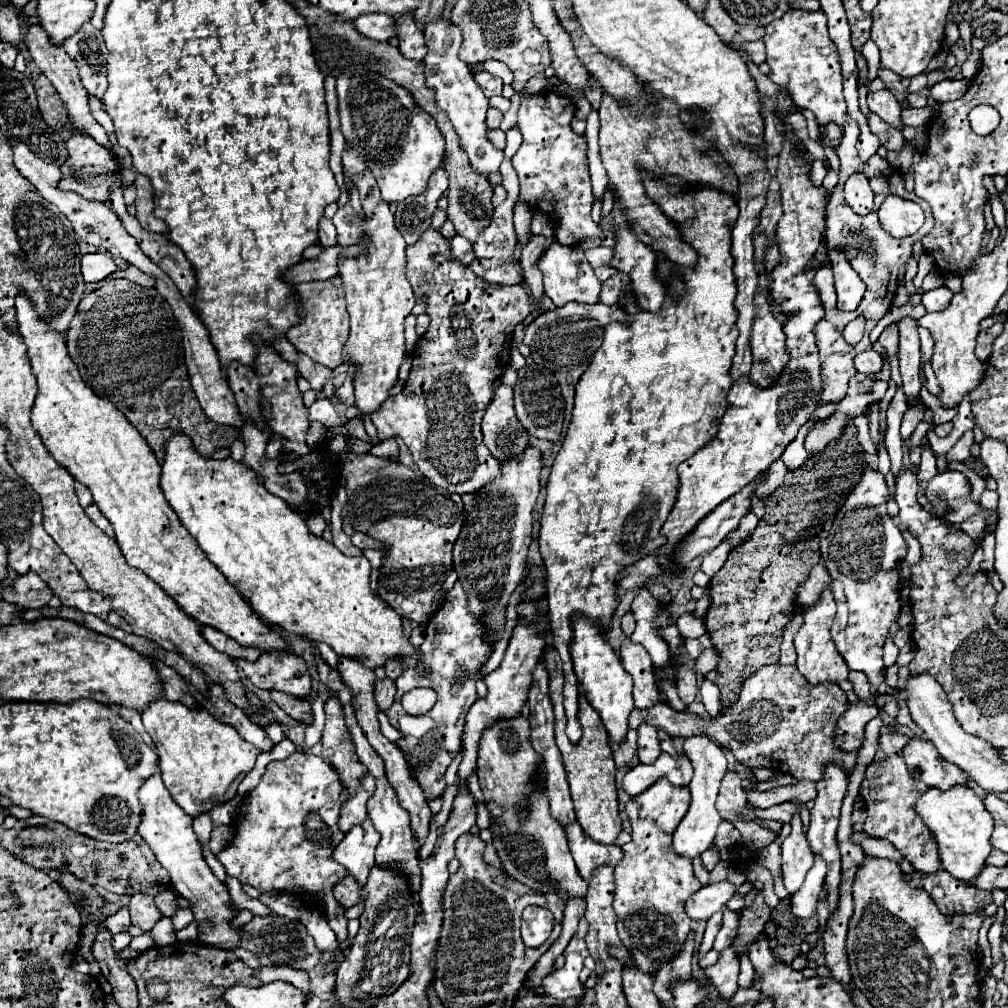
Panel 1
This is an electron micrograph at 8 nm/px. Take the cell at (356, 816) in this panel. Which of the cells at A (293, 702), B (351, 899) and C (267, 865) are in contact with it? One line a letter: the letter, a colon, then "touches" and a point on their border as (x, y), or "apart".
A: apart
B: apart
C: touches (338, 818)

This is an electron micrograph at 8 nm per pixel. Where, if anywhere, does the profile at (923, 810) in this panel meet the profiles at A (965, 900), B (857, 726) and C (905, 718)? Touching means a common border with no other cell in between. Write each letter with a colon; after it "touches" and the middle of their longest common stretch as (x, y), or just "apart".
A: touches (955, 876)
B: apart
C: apart

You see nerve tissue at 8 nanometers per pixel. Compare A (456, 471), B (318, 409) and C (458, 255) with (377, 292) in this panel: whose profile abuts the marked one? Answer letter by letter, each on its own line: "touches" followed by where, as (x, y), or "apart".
A: touches (406, 275)
B: touches (357, 410)
C: apart

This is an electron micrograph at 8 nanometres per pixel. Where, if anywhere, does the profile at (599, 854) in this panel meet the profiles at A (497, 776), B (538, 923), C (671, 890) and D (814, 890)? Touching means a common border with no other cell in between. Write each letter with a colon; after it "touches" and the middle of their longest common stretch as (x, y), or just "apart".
A: touches (573, 857)
B: apart
C: touches (623, 855)
D: apart

